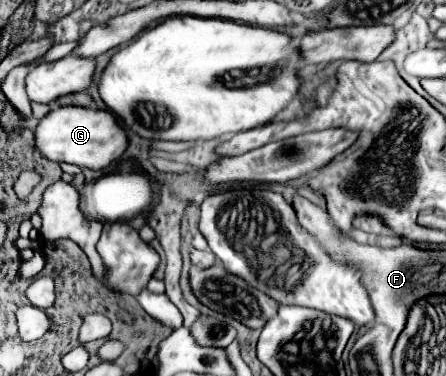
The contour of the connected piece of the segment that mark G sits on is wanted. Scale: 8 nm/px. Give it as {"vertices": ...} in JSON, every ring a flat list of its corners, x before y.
{"vertices":[[50,107,48,115,34,127,34,147,50,161,72,163,88,169,104,169,126,151,128,139,110,111,80,107]]}

